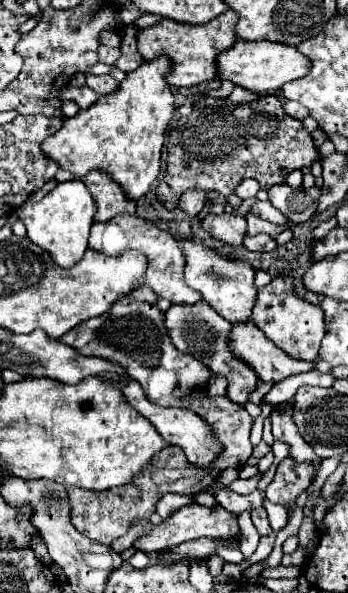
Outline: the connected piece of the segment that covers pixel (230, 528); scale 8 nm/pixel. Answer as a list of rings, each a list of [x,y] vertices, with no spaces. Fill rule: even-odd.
[[[192,504],[192,506],[184,506],[178,512],[174,512],[170,518],[166,518],[162,524],[154,526],[154,530],[150,530],[148,534],[144,534],[142,538],[136,540],[136,548],[142,552],[160,552],[166,548],[172,548],[176,544],[188,542],[188,540],[196,540],[196,538],[236,538],[238,536],[238,516],[234,512],[224,510],[222,506],[214,506],[214,508],[206,508],[200,504]]]

